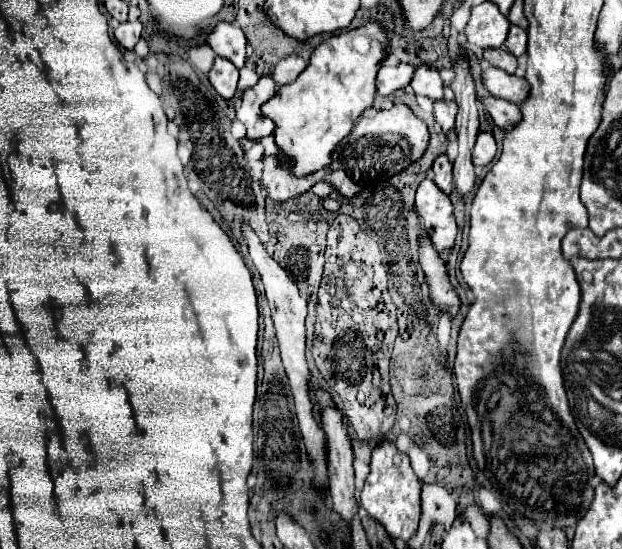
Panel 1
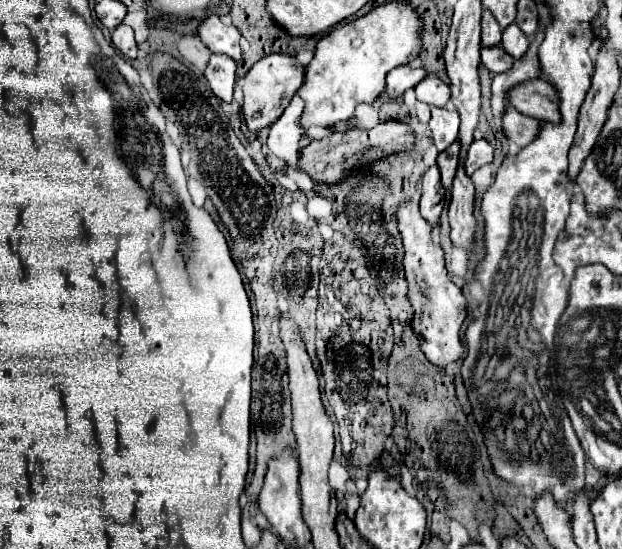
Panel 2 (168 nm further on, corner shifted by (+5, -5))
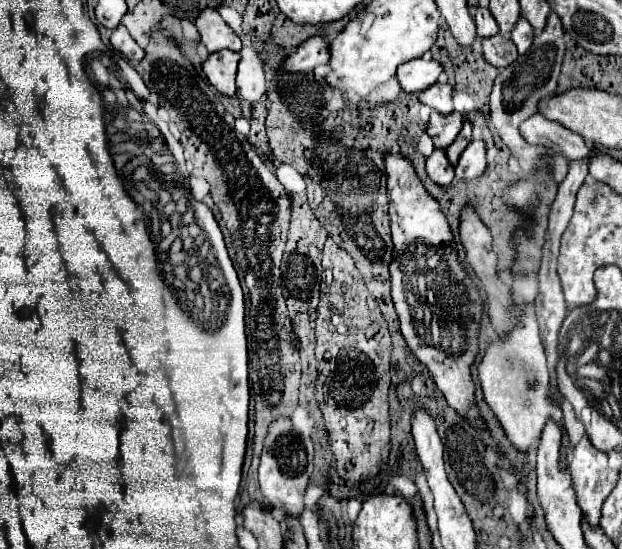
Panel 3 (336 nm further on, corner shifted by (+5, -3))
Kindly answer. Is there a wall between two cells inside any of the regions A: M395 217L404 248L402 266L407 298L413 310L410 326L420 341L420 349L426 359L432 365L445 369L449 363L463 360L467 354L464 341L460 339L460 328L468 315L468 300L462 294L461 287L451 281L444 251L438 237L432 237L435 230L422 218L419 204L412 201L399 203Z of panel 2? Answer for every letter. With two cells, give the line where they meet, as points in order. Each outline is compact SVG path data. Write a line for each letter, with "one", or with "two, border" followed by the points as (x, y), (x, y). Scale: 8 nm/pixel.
A: one

